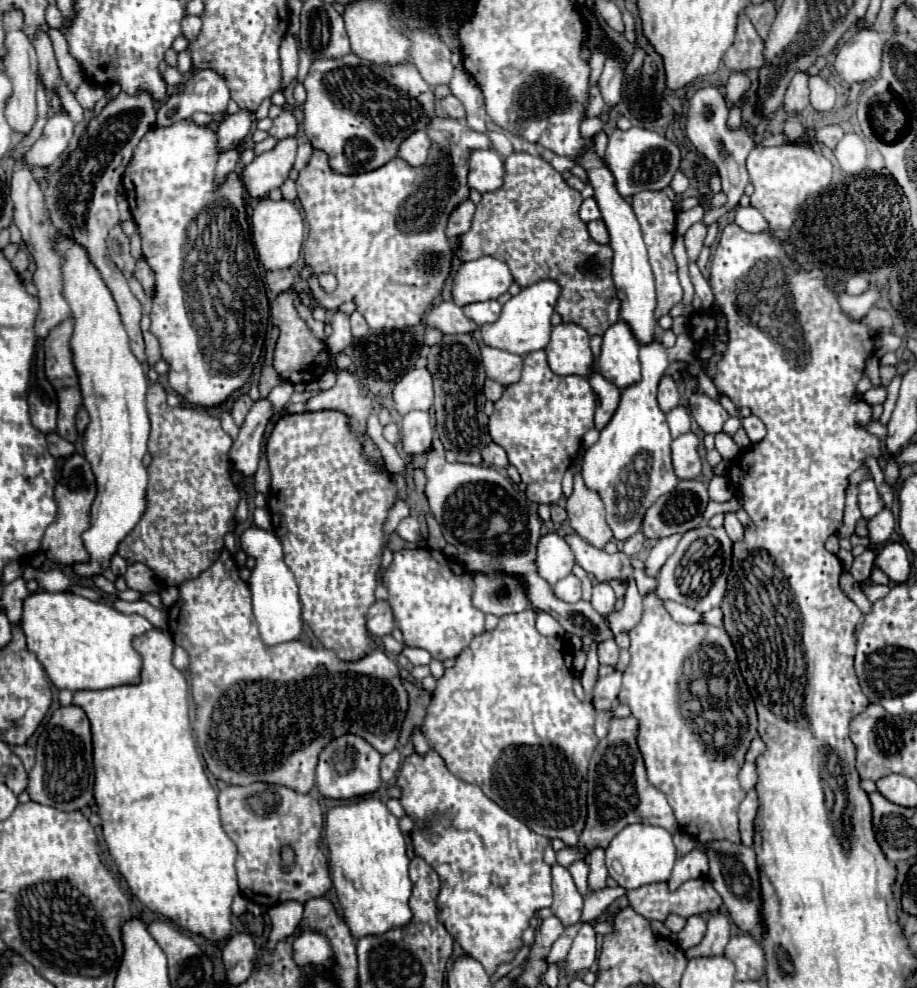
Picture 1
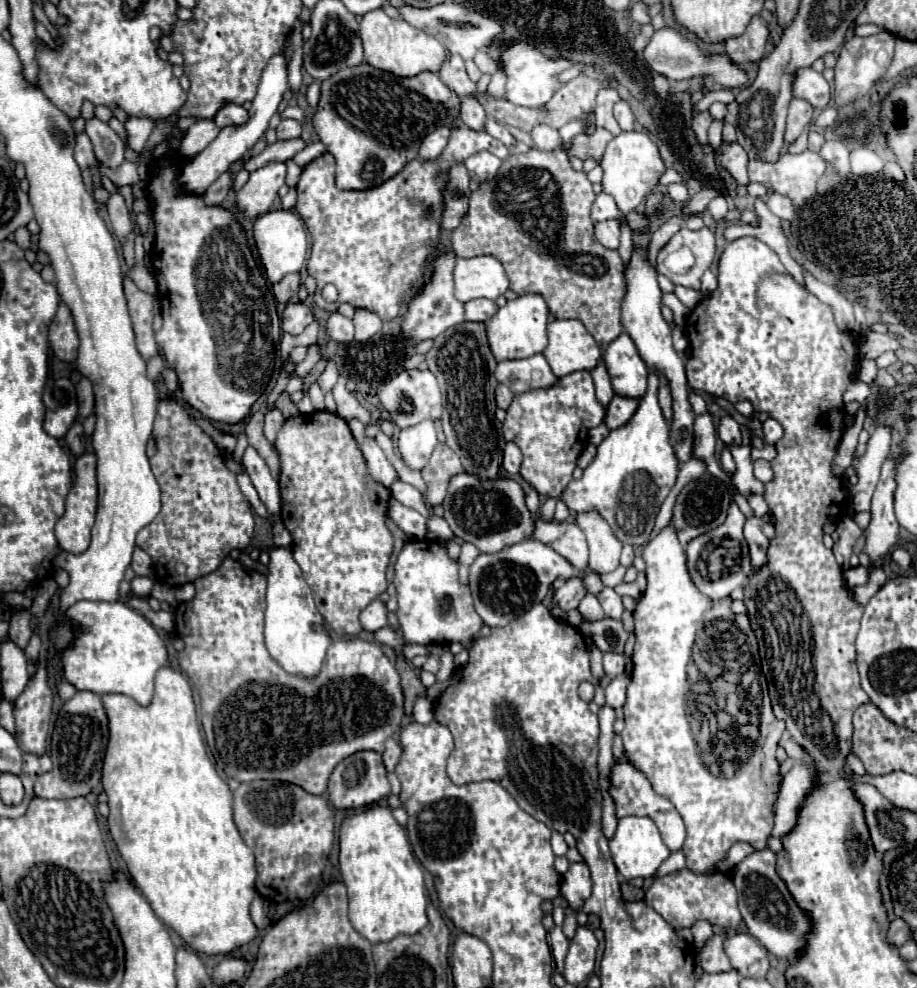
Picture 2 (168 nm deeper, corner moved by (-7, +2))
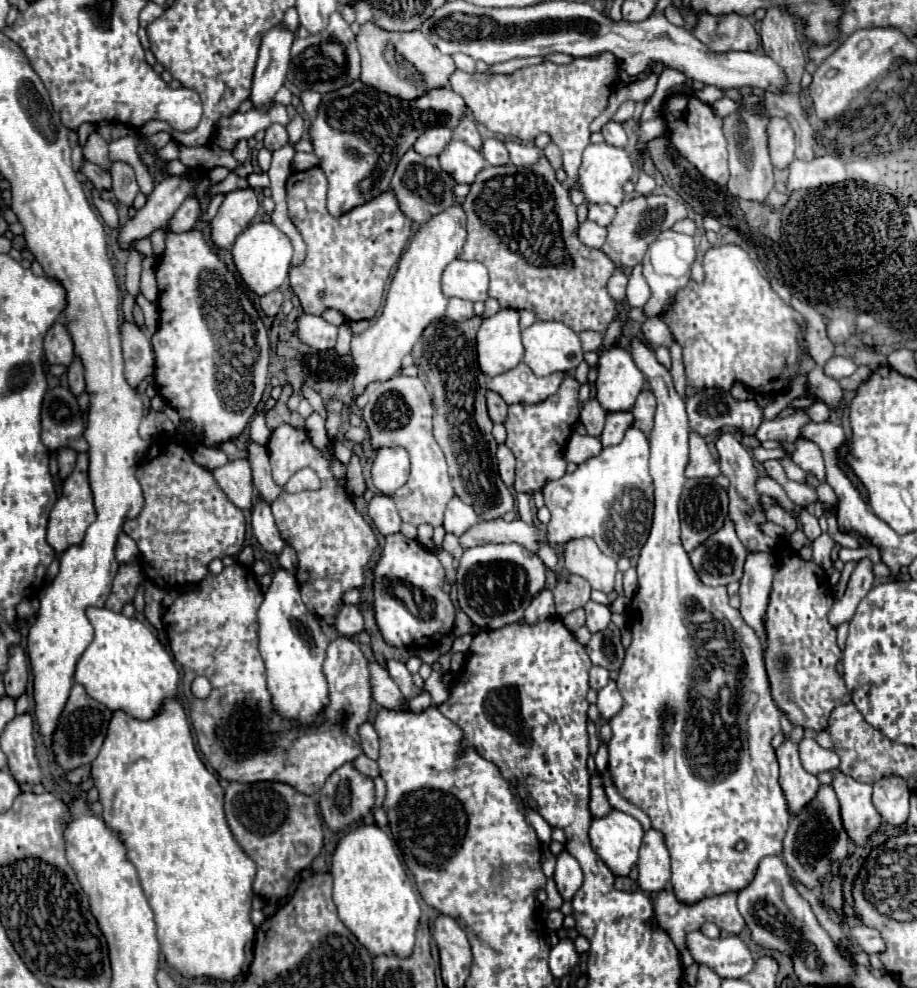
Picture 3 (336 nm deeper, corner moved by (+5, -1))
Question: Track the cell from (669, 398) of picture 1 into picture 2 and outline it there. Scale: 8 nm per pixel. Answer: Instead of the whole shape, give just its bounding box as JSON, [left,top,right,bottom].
[658,385,672,421]

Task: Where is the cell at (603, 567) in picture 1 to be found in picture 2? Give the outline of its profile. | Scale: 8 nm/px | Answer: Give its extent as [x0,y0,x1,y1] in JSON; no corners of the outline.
[528,517,588,573]

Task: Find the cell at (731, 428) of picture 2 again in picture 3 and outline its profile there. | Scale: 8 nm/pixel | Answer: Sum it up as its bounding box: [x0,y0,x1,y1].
[716,432,776,552]

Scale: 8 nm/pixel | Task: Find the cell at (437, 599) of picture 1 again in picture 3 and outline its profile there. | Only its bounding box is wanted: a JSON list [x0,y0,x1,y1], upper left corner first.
[374,534,456,648]

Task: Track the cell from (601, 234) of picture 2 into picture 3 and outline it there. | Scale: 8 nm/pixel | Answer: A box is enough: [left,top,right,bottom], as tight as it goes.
[578,220,606,250]

